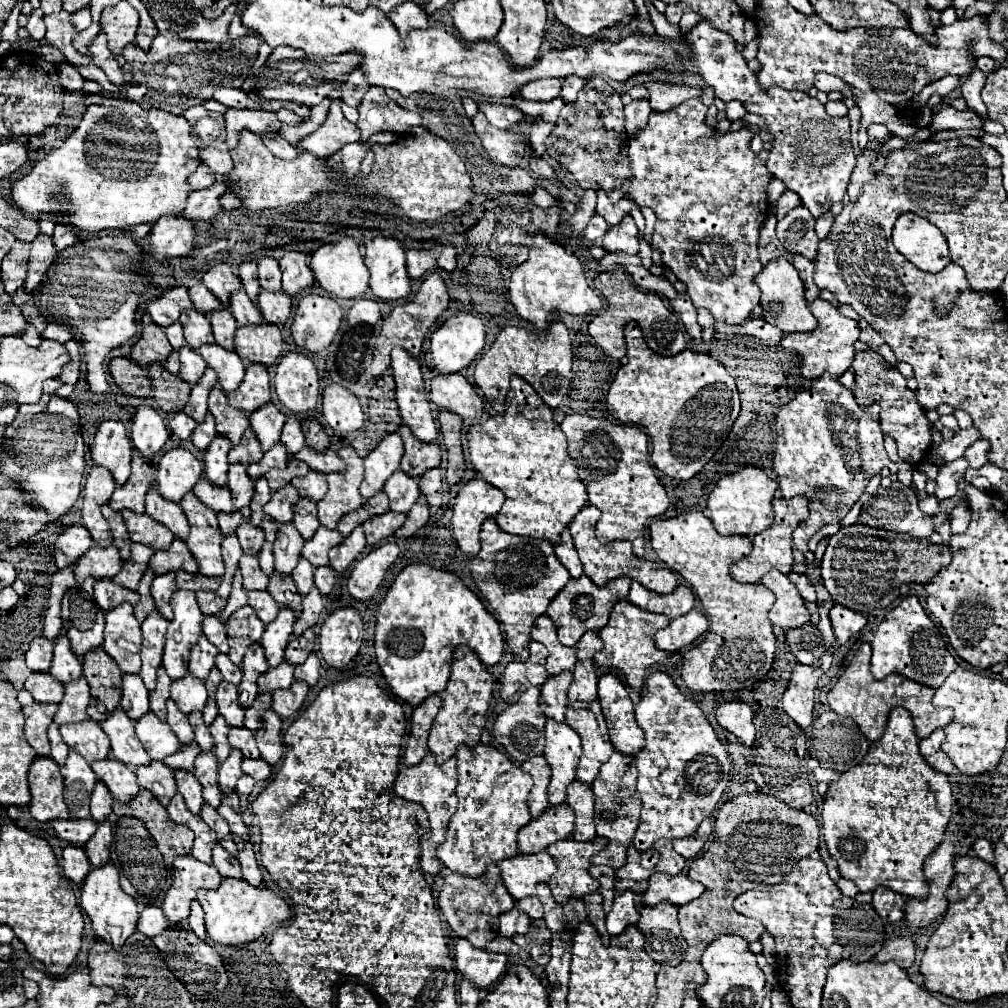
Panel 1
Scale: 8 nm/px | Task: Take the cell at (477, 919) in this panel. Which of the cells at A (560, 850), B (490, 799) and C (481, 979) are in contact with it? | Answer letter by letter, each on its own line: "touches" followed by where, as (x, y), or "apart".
A: apart
B: touches (468, 876)
C: touches (470, 943)

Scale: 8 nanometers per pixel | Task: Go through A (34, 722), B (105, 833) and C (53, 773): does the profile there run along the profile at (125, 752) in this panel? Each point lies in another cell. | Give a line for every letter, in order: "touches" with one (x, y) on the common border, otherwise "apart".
A: apart
B: apart
C: apart

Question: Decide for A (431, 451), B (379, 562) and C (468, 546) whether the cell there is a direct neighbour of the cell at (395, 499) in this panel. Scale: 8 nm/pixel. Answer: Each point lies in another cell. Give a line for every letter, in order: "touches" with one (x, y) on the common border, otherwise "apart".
A: touches (407, 474)
B: apart
C: apart

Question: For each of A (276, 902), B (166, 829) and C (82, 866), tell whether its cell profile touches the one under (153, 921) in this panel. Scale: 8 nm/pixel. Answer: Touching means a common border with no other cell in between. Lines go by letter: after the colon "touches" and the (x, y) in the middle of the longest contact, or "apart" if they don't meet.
A: apart
B: touches (150, 904)
C: apart

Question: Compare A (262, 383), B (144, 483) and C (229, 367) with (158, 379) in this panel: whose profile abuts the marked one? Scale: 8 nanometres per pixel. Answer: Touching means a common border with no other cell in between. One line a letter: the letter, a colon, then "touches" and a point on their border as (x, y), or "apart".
A: apart
B: apart
C: apart

